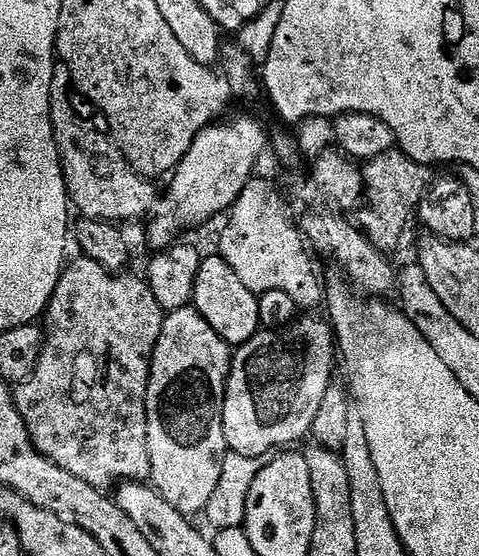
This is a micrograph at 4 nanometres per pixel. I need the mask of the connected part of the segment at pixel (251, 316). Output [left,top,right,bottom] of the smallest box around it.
[192,254,261,346]

